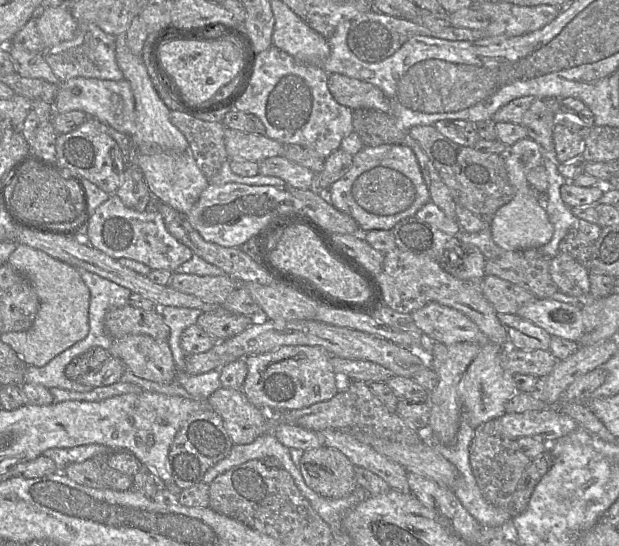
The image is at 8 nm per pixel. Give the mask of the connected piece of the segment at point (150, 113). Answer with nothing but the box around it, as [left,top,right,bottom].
[115,32,209,215]

